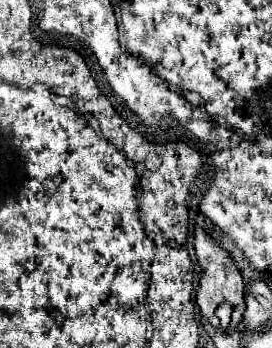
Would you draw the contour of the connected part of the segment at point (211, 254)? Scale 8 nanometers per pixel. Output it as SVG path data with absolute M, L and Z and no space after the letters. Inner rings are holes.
M195 228L195 256L197 256L197 264L201 266L201 280L199 280L199 286L197 286L197 304L199 304L199 310L201 314L213 324L213 326L219 326L219 318L215 316L215 308L221 304L221 302L229 302L233 304L233 320L231 320L231 328L241 322L243 318L243 310L245 310L245 302L243 302L243 278L241 278L241 272L239 268L235 266L235 262L231 260L231 254L221 248L219 244L215 244L203 228Z

